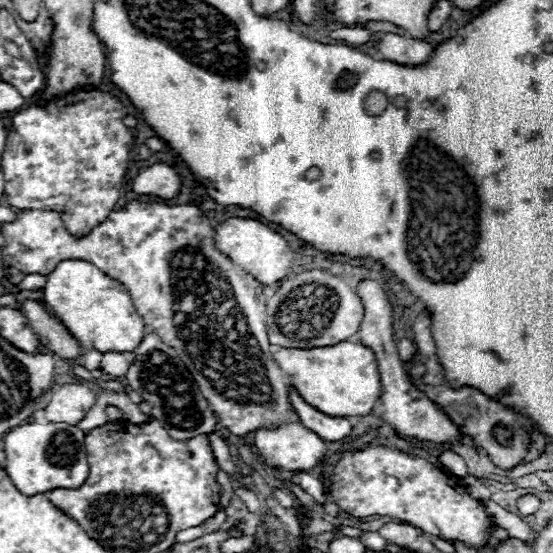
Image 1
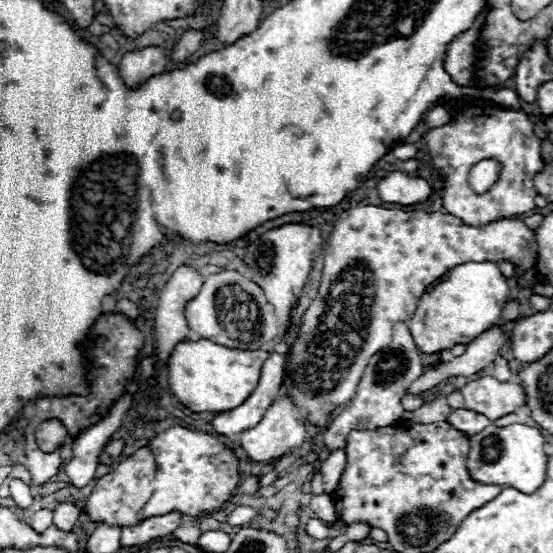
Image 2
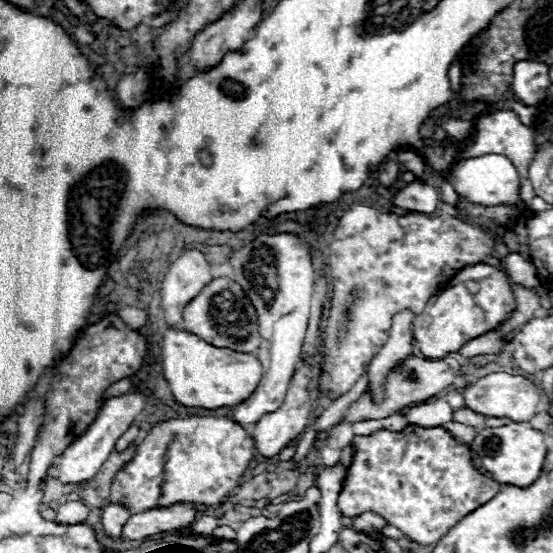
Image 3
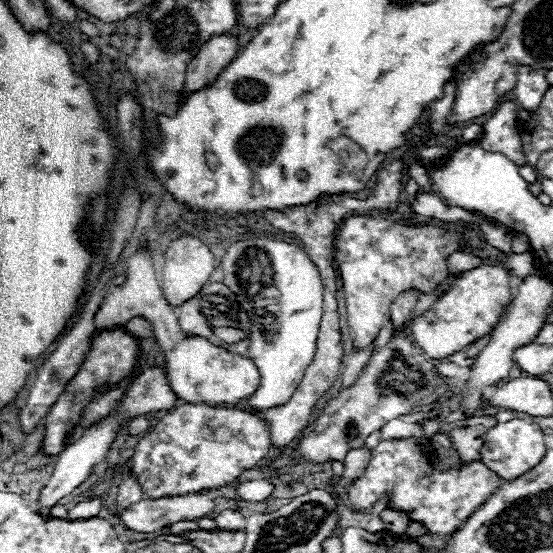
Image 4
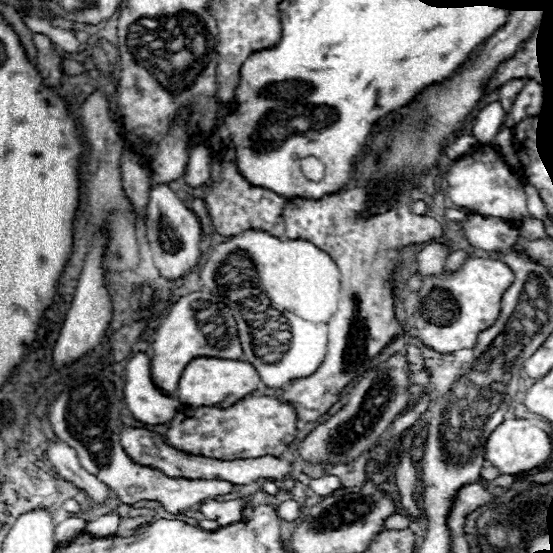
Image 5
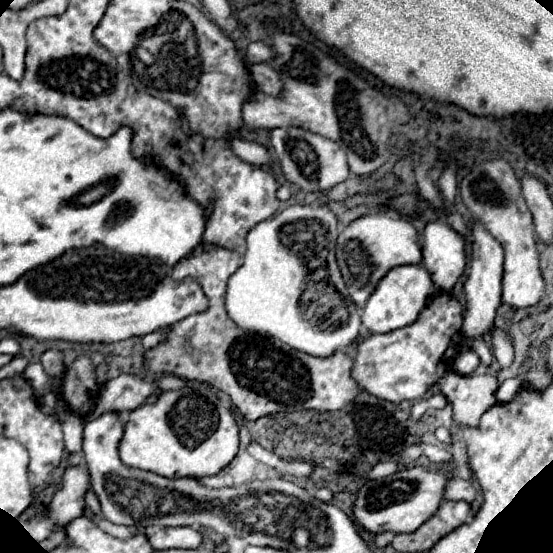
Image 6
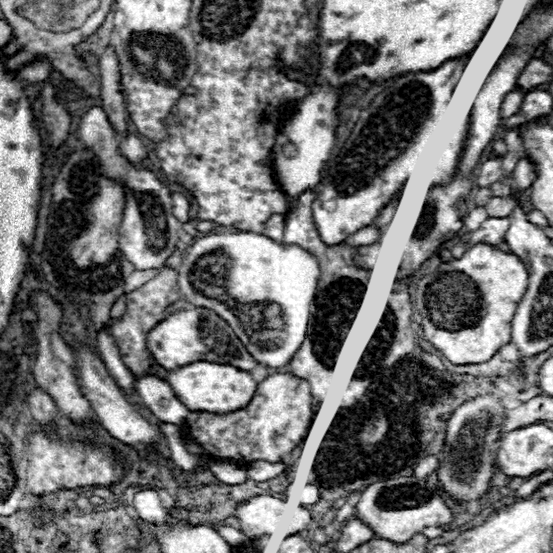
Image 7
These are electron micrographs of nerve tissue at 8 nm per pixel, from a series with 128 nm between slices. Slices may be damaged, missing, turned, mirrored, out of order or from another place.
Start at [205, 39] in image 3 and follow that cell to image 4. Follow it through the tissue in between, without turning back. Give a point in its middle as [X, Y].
[220, 51]

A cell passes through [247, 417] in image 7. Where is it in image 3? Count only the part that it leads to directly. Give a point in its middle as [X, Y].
[201, 461]

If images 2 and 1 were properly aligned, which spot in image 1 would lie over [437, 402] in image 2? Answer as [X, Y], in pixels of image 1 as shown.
[115, 402]

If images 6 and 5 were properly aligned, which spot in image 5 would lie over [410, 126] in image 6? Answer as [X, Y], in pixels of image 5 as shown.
[75, 288]

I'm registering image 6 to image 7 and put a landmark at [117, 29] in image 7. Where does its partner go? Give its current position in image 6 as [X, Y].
[178, 7]

